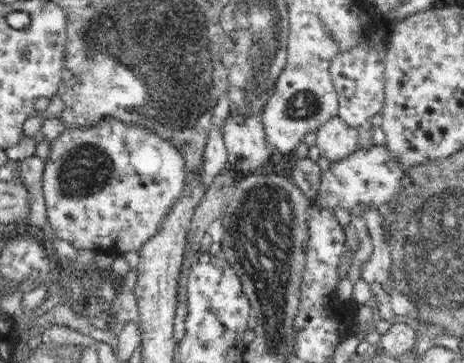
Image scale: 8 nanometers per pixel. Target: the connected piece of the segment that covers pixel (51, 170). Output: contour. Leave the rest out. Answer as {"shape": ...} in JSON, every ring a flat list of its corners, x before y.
{"shape":[[107,117,103,121,97,122,97,125,91,127,79,127,73,129,67,127,59,137,50,144,50,156,45,161,45,171,43,171,42,188,45,198,45,210,47,210,47,220,49,220,49,229,51,234,58,239,67,241,76,248,77,251,87,250,89,252,97,251,112,255,123,255,132,250,140,251,141,247,149,241,149,238,155,236,163,218,166,217,170,207,182,196,183,186,186,180,185,160,182,153,170,142,165,141,152,131,139,127,139,125,127,125,121,123,118,119]]}

